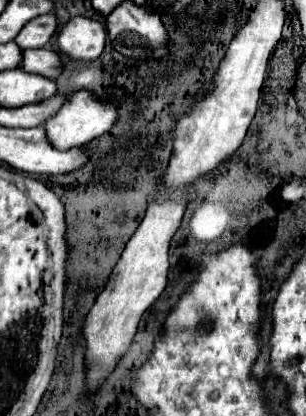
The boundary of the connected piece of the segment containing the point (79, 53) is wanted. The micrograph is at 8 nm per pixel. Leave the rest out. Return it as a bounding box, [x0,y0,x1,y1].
[57,16,107,60]

